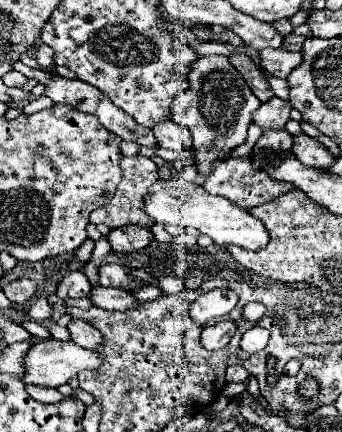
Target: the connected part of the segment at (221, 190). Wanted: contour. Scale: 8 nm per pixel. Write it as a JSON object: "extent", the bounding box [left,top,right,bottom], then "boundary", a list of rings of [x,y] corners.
{"extent":[204,156,294,210],"boundary":[[[242,156],[242,158],[226,158],[226,160],[206,178],[204,188],[206,188],[206,192],[212,192],[212,194],[216,194],[216,196],[224,196],[224,198],[232,200],[236,206],[248,210],[248,208],[266,204],[266,202],[270,202],[270,200],[286,194],[286,192],[292,190],[294,186],[292,186],[292,184],[286,184],[286,182],[272,180],[270,176],[266,176],[264,172],[260,172],[260,170],[254,168],[250,156]]]}

